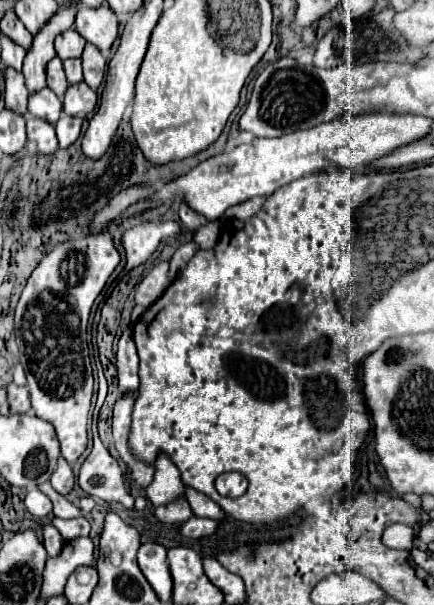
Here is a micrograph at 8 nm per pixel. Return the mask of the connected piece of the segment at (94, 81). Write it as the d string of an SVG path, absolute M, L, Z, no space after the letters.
M86 43L84 53L82 53L82 67L84 67L84 81L96 91L102 81L104 81L104 73L106 73L106 59L102 57L102 53Z

